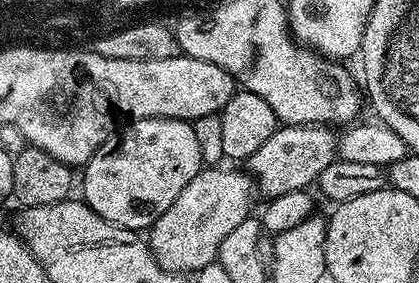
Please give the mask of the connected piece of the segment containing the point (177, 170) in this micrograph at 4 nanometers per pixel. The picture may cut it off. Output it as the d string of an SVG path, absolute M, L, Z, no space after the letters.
M139 118L124 127L125 130L116 140L104 142L91 156L91 160L85 163L83 173L85 179L80 179L79 190L82 190L83 201L90 206L99 216L103 216L103 220L107 220L116 226L122 226L128 230L135 230L138 232L148 231L149 227L155 224L155 220L159 220L159 216L163 216L163 212L167 212L167 208L171 208L171 204L175 204L175 196L179 196L179 192L183 192L183 188L187 188L187 184L191 184L191 180L203 168L201 161L201 153L199 152L199 140L195 140L195 132L193 131L193 124L191 122L184 122L183 120L175 120L174 118Z

